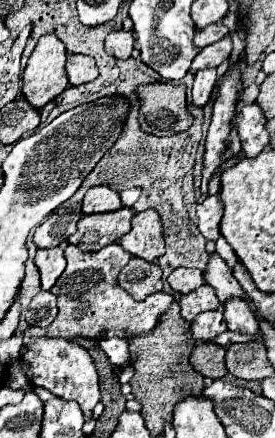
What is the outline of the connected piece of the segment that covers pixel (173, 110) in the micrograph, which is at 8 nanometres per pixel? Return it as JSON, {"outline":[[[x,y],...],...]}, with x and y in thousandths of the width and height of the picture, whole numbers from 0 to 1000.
{"outline":[[[545,189],[495,203],[509,221],[509,290],[567,313],[618,313],[676,299],[705,267],[676,240],[676,194]]]}

